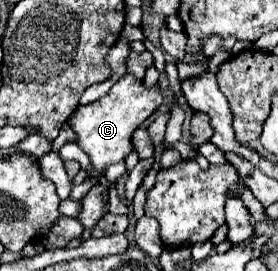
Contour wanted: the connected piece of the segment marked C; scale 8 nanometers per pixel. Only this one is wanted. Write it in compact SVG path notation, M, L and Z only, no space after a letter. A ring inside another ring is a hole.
M125 74L113 88L99 100L77 108L71 116L71 126L77 132L77 144L89 154L97 170L109 168L111 164L123 160L131 150L133 132L163 104L163 94L159 86L147 88L143 80L137 80L133 74Z

